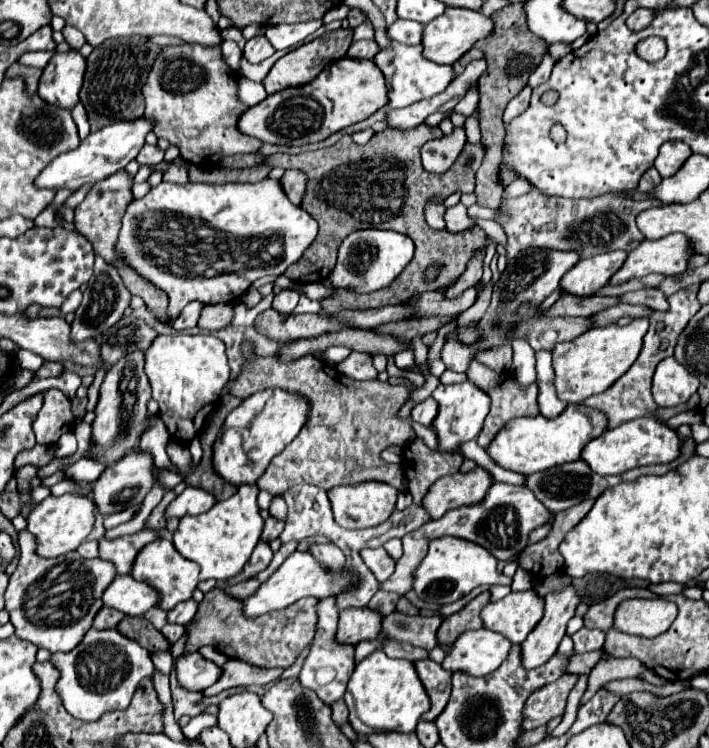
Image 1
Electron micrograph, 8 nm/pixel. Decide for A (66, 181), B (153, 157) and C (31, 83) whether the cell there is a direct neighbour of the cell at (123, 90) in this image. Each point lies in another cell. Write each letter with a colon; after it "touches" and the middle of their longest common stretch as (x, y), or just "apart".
A: touches (117, 122)
B: apart
C: apart

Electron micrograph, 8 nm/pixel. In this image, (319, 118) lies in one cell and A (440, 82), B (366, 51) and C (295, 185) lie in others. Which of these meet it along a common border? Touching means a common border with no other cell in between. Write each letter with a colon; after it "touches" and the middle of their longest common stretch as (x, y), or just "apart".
A: touches (384, 80)
B: touches (358, 58)
C: apart

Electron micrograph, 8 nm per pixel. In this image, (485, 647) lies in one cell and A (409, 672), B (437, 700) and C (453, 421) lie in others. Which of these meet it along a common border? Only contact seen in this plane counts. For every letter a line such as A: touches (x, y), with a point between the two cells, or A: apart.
A: apart
B: touches (446, 668)
C: apart

